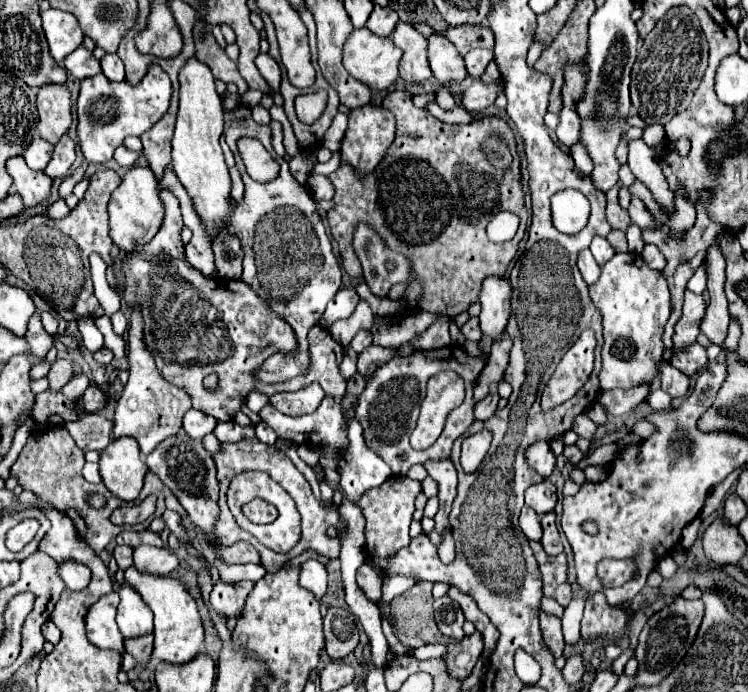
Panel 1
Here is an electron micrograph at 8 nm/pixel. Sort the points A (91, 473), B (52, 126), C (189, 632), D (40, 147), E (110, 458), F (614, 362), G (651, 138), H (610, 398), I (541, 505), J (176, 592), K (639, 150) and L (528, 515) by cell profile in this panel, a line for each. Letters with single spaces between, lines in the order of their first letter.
A
B
C J
D
E
F
G
H
I
K
L

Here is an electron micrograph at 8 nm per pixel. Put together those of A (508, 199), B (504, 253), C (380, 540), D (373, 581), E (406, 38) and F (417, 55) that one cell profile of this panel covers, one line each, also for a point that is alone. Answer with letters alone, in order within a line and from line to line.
A B
C
D
E F

